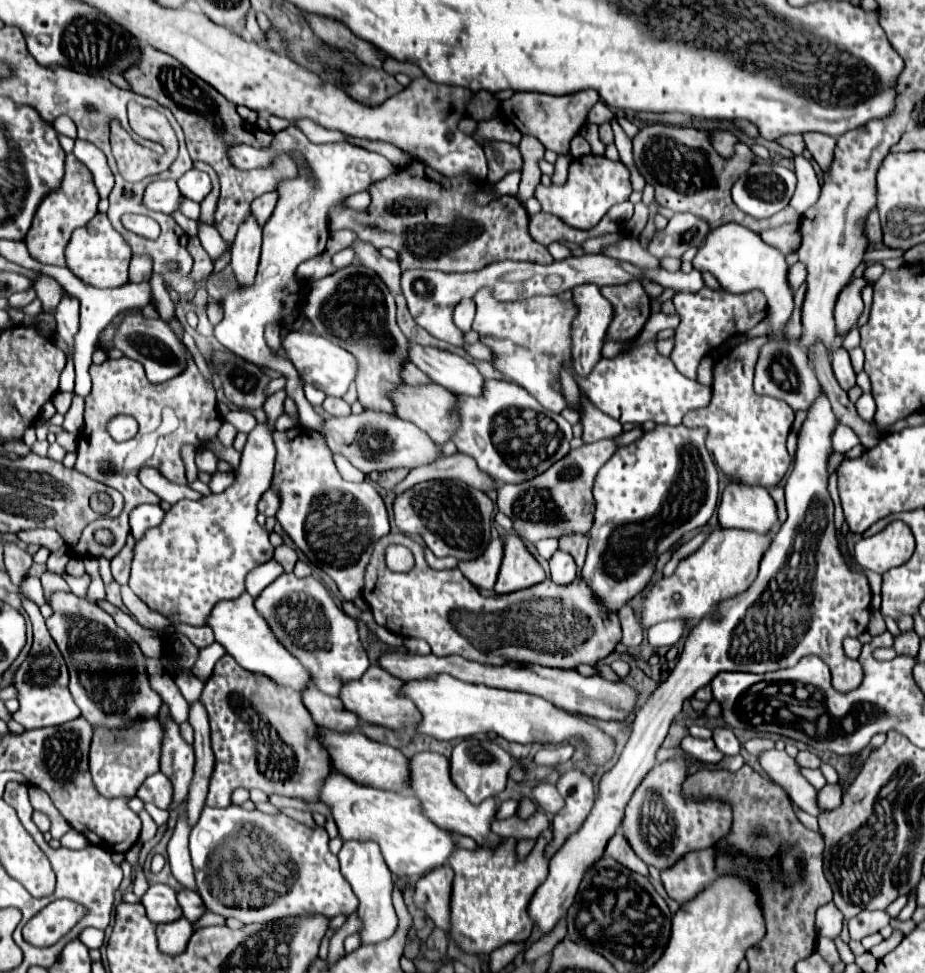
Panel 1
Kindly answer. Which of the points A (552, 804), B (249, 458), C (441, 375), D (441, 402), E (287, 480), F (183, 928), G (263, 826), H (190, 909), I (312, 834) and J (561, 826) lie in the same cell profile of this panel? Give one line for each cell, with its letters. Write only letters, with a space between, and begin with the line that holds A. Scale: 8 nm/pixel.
A
B
C
D
E
F
G I
H
J

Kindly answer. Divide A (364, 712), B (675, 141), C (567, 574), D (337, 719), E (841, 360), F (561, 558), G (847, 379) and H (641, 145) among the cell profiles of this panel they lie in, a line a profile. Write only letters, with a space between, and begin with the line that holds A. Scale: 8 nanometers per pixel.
A
B H
C F
D
E G

